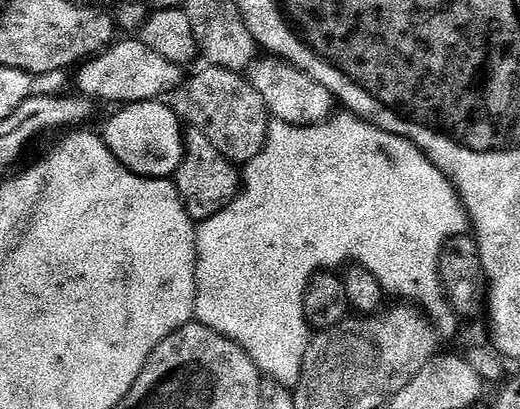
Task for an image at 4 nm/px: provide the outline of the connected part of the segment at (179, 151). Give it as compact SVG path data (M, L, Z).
M161 99L152 101L135 101L126 104L105 125L103 140L107 148L123 163L140 177L172 178L185 154L185 134L183 124L177 113Z

